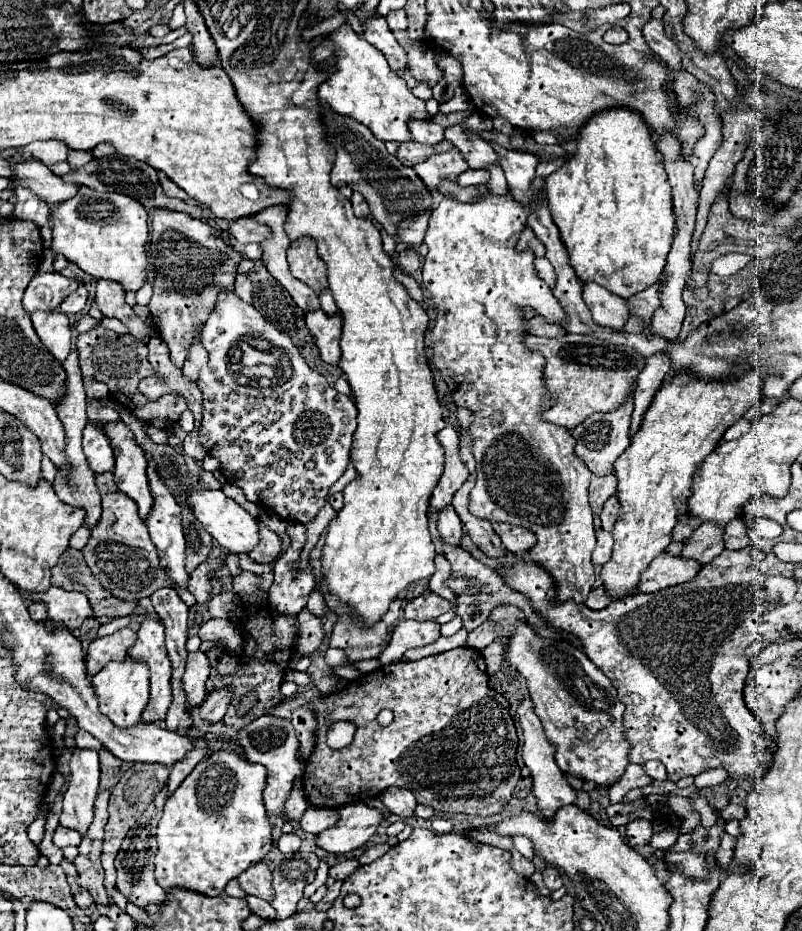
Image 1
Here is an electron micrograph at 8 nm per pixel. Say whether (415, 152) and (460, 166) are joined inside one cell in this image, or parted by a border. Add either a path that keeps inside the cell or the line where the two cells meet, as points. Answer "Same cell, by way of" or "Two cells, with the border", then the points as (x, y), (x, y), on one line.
Two cells, with the border (414, 167), (415, 165), (418, 165), (420, 162), (425, 162), (426, 158), (429, 158), (434, 154), (439, 154), (451, 150), (451, 147), (453, 147)

